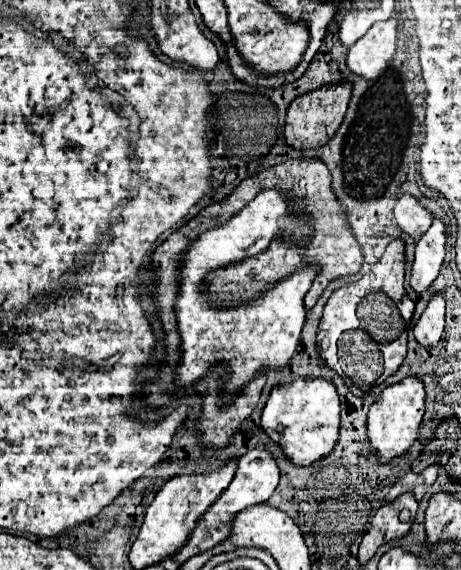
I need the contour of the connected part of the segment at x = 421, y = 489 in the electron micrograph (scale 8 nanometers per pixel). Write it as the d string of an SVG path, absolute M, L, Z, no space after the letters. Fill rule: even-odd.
M431 466L431 468L429 468L427 472L423 472L423 474L407 472L407 474L389 490L385 502L393 502L393 500L397 500L401 494L405 494L405 492L411 492L411 494L415 496L415 500L421 502L423 496L429 492L431 484L437 480L437 470L439 470L439 468Z

